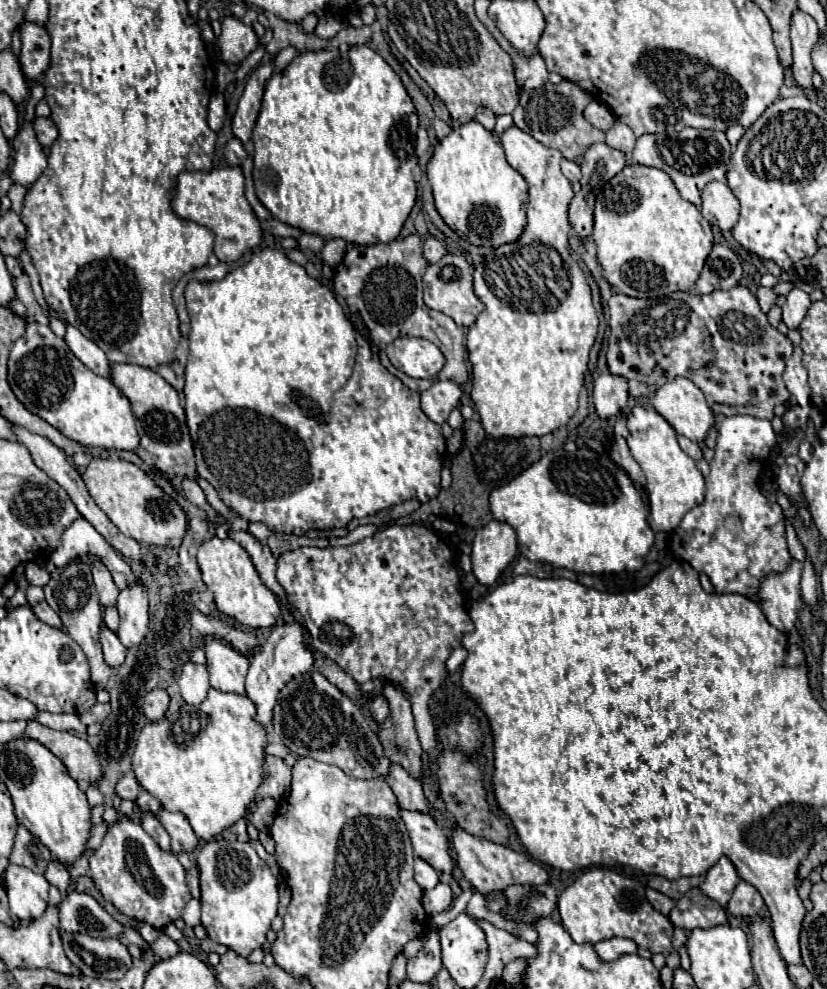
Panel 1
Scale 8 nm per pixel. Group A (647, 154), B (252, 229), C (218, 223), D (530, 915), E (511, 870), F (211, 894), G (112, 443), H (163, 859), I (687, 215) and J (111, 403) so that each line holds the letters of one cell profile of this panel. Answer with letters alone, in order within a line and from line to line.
A
B C
D
E
F
G J
H
I

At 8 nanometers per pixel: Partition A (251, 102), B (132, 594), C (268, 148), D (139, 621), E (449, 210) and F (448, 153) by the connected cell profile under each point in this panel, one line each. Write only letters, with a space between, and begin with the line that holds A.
A
B D
C
E F

